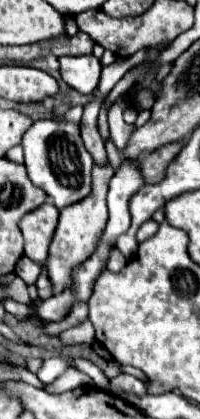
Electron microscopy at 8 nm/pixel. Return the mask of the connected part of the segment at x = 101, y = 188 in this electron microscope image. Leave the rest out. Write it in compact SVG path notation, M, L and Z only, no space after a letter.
M94 164L94 192L82 200L82 204L72 204L70 208L60 210L60 220L54 230L52 242L50 242L50 254L46 260L46 270L48 278L52 282L52 294L60 294L66 288L72 288L72 272L76 266L86 262L94 252L96 246L104 234L106 220L108 220L108 210L106 210L106 184L114 176L112 166L96 166Z

